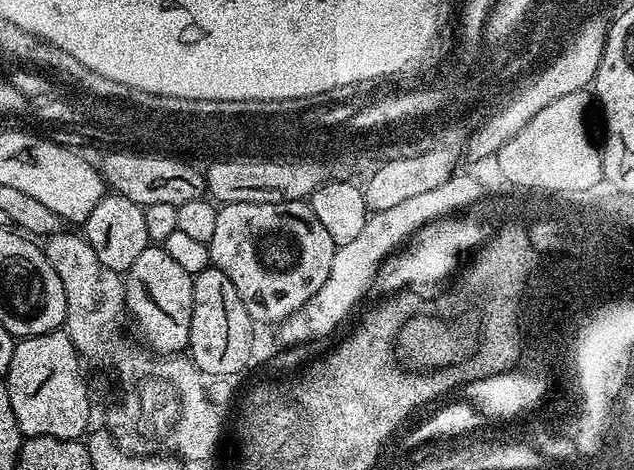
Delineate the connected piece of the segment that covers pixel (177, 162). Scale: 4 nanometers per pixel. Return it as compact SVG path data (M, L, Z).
M118 149L110 150L108 154L110 155L102 163L99 163L101 178L104 179L106 188L110 192L140 203L142 207L147 205L175 205L178 207L183 205L183 201L195 201L194 196L197 195L198 191L201 191L201 179L198 179L198 176L190 171L184 158L172 159L171 156L161 155L161 153L141 155Z

